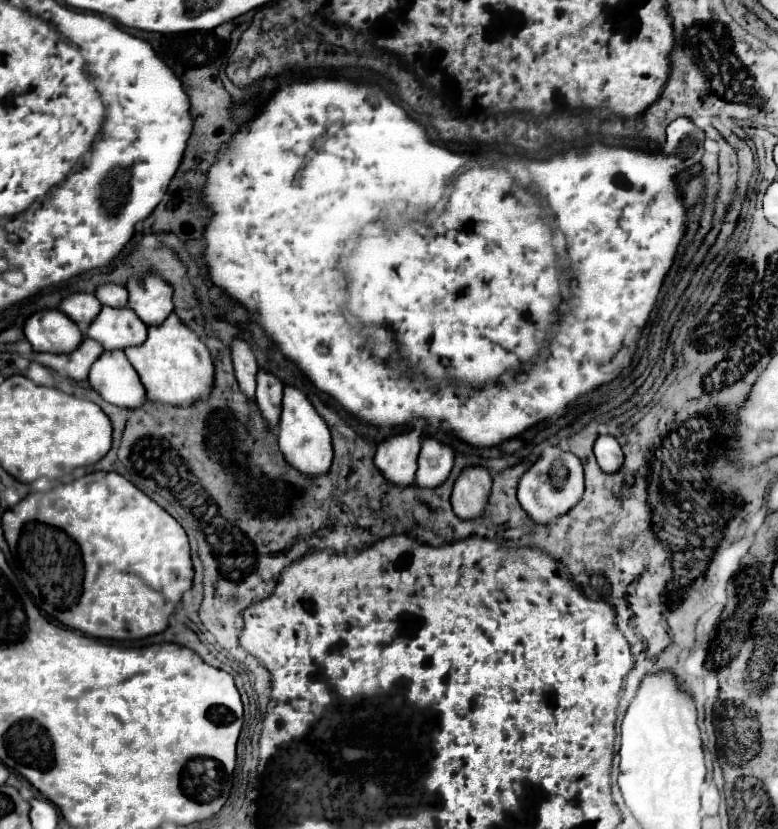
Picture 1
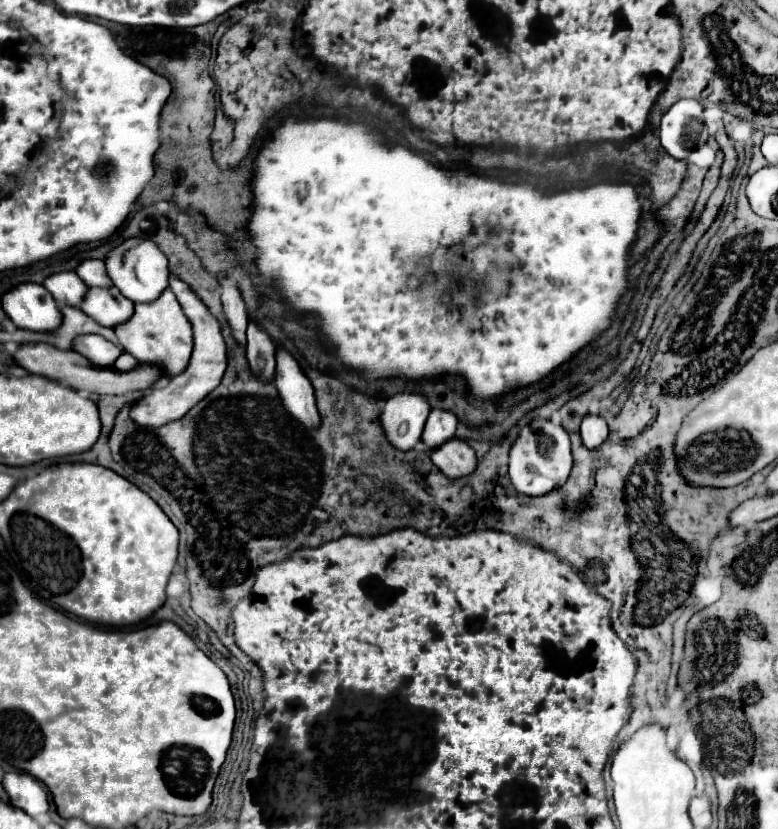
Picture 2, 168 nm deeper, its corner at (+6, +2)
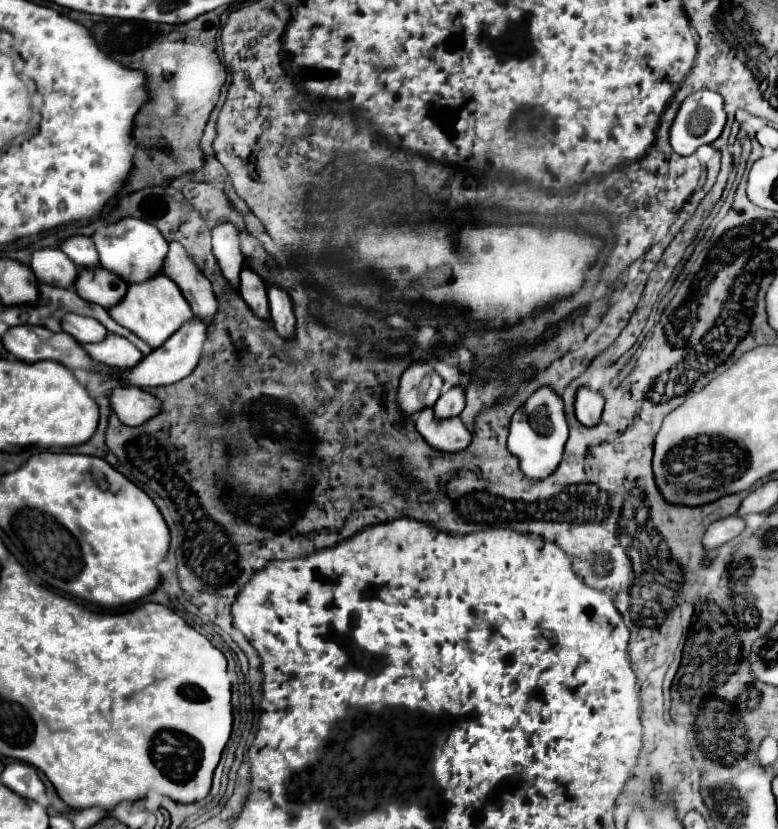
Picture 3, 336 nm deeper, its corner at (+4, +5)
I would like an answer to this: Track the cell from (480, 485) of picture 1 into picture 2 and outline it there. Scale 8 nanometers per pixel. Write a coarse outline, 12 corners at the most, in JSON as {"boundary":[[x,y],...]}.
{"boundary":[[450,439],[430,459],[450,481],[478,467],[474,449]]}

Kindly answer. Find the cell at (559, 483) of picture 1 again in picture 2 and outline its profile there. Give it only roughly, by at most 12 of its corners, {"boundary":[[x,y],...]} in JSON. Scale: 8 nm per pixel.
{"boundary":[[534,419],[510,451],[518,493],[542,497],[572,471],[568,433]]}

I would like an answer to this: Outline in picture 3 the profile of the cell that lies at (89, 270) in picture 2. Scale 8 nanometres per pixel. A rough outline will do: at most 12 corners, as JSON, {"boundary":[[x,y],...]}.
{"boundary":[[70,236],[60,242],[60,250],[76,266],[98,264],[92,238]]}

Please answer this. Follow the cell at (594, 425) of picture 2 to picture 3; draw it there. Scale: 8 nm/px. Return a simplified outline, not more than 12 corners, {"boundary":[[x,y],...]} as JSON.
{"boundary":[[590,388],[576,392],[576,416],[594,426],[604,410],[604,396]]}

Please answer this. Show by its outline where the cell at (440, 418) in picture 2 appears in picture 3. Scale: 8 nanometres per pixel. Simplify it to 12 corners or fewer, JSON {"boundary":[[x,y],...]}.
{"boundary":[[452,386],[434,404],[436,416],[458,416],[466,406],[462,386]]}

